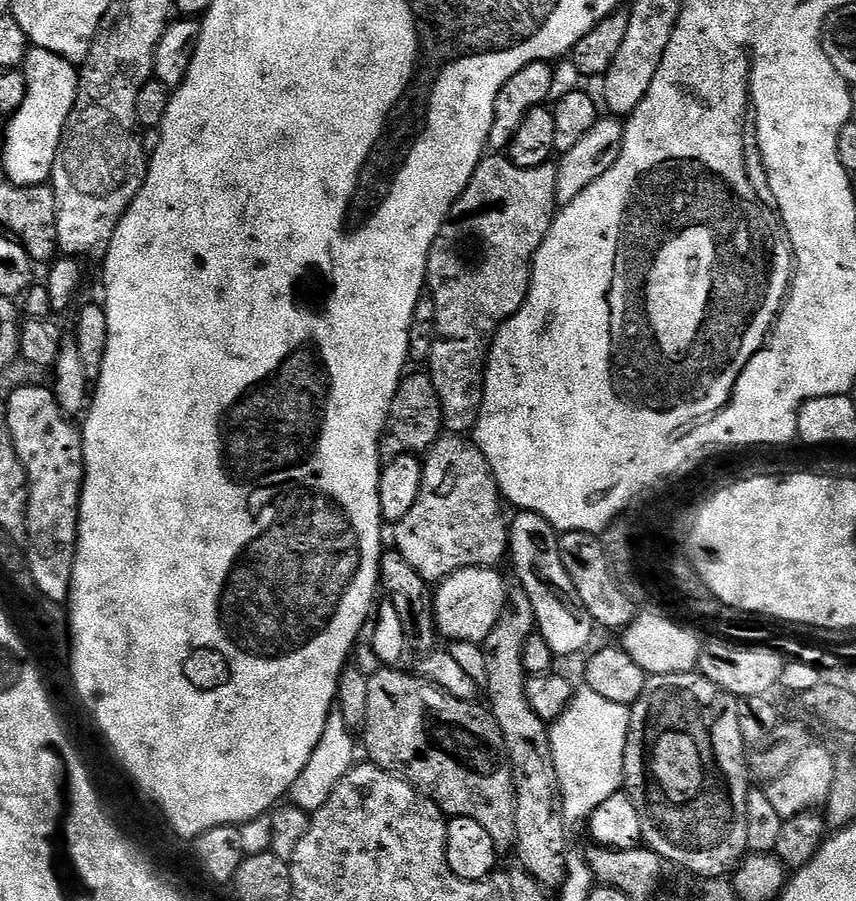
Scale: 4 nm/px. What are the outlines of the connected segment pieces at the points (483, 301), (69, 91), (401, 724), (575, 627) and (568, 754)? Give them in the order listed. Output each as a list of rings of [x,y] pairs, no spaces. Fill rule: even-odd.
[[[488,154],[481,160],[479,166],[474,170],[470,182],[464,193],[456,199],[456,204],[450,210],[444,225],[438,230],[434,242],[428,251],[428,274],[426,277],[426,288],[432,297],[436,307],[436,341],[432,347],[432,353],[426,365],[426,371],[432,377],[434,390],[438,390],[438,398],[442,406],[444,427],[451,435],[465,435],[471,433],[475,427],[480,413],[480,404],[484,400],[484,369],[488,366],[488,352],[492,348],[492,339],[496,331],[516,313],[526,302],[528,287],[532,281],[532,259],[536,251],[542,246],[546,234],[550,230],[552,221],[556,219],[558,205],[556,203],[556,164],[549,162],[537,168],[519,168],[512,161],[500,154]]]
[[[29,47],[20,71],[26,82],[26,98],[11,120],[2,150],[2,166],[7,181],[20,187],[45,185],[53,170],[54,158],[65,130],[65,124],[73,112],[79,92],[79,71],[75,65],[52,51]]]
[[[384,666],[368,676],[366,722],[362,729],[364,748],[368,751],[367,759],[385,772],[408,781],[416,791],[435,802],[445,817],[474,818],[474,822],[478,822],[478,826],[490,834],[497,853],[511,853],[516,843],[516,788],[512,784],[512,768],[508,764],[498,722],[483,703],[448,696],[431,680],[424,679],[423,675],[411,676],[408,672],[396,671],[400,670]]]
[[[520,510],[515,515],[508,524],[508,552],[520,579],[519,587],[536,615],[538,634],[550,646],[553,657],[572,656],[587,646],[594,625],[574,590],[574,582],[570,582],[570,574],[566,574],[566,566],[562,566],[558,533],[538,514]]]
[[[584,686],[573,695],[565,712],[551,725],[548,737],[564,803],[564,818],[569,825],[587,821],[606,798],[621,791],[624,782],[624,755],[630,730],[629,705],[609,702]]]

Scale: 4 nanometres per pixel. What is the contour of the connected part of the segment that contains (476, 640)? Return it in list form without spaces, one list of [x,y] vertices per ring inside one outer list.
[[[495,567],[463,568],[435,585],[432,604],[436,630],[441,637],[449,636],[449,641],[461,644],[483,645],[510,599],[510,588],[496,571]]]

